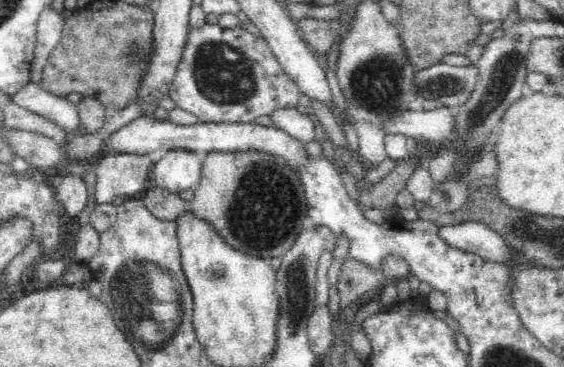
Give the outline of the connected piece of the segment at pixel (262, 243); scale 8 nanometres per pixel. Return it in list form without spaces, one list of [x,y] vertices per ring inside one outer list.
[[[253,150],[209,152],[192,203],[192,214],[206,221],[229,246],[265,259],[281,258],[291,248],[309,212],[296,171],[275,156]]]

